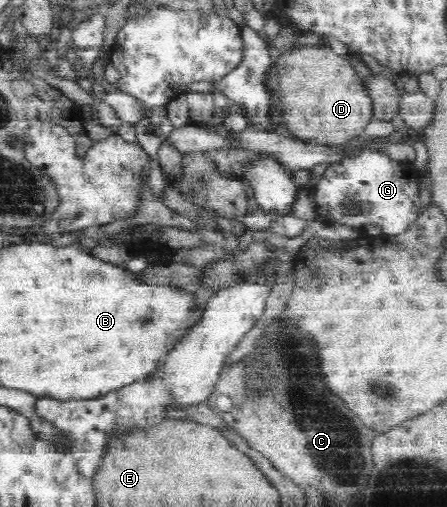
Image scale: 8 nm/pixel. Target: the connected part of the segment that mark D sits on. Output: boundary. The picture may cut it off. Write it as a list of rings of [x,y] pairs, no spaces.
[[[323,45],[300,46],[283,53],[275,61],[275,81],[279,85],[279,105],[281,106],[281,121],[290,135],[298,137],[305,143],[326,146],[337,146],[361,136],[373,120],[373,110],[370,98],[364,89],[361,77],[351,67],[348,57],[334,53],[332,49]]]

